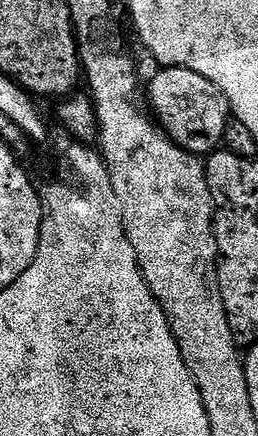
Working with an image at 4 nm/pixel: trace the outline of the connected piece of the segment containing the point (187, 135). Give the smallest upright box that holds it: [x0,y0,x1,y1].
[145,66,229,158]

